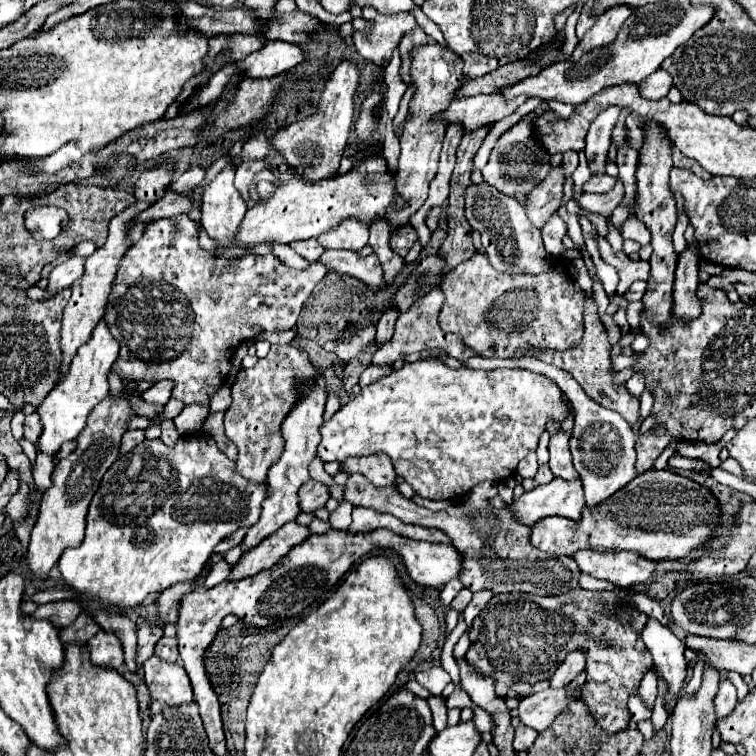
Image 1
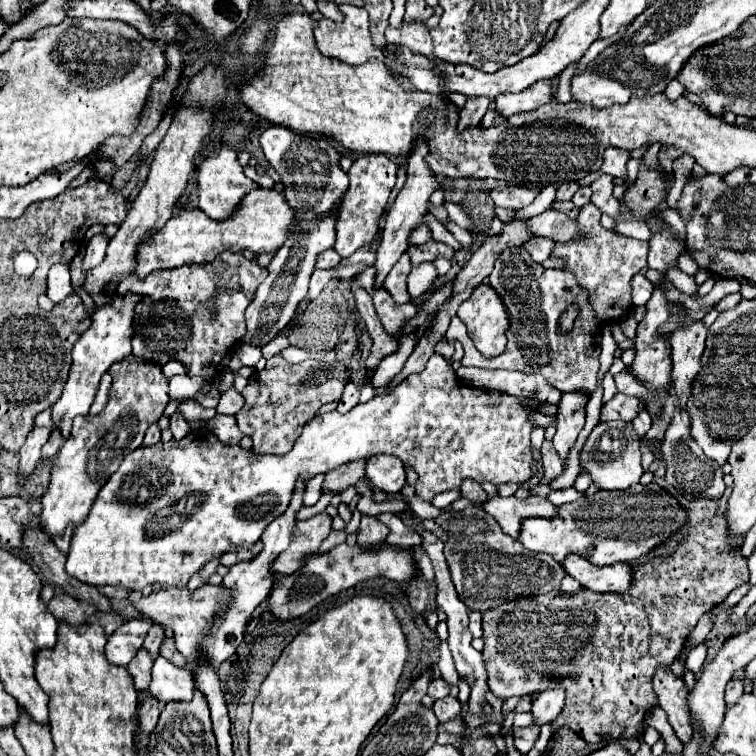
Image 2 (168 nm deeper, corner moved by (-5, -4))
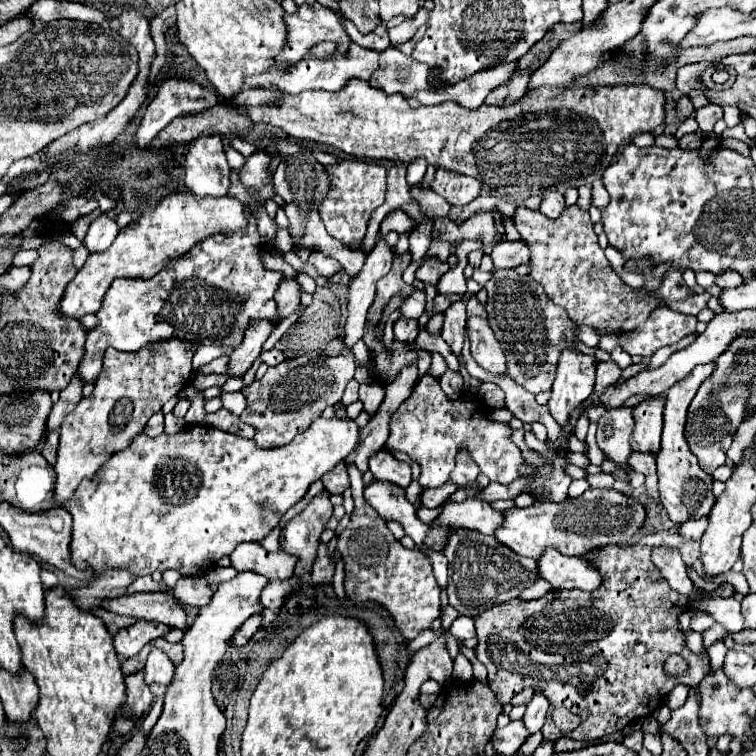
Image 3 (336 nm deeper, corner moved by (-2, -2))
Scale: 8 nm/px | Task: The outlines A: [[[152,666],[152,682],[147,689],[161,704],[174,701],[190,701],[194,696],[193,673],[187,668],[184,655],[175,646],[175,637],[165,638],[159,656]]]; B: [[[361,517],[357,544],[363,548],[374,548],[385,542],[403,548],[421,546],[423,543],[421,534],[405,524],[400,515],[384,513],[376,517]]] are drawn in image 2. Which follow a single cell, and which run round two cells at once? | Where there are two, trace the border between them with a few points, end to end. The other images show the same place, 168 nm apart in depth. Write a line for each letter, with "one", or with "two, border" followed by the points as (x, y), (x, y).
A: two, border (159, 655), (175, 665), (184, 667)
B: two, border (374, 517), (387, 528), (386, 541)

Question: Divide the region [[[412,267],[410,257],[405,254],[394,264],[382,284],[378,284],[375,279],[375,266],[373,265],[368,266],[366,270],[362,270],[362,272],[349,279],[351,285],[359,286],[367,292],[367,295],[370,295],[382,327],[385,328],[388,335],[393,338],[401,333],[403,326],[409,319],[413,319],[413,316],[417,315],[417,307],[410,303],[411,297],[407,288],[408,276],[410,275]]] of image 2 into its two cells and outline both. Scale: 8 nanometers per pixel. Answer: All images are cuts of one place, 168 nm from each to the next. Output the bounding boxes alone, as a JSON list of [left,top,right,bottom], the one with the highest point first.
[[384,254,412,305],[349,266,417,338]]

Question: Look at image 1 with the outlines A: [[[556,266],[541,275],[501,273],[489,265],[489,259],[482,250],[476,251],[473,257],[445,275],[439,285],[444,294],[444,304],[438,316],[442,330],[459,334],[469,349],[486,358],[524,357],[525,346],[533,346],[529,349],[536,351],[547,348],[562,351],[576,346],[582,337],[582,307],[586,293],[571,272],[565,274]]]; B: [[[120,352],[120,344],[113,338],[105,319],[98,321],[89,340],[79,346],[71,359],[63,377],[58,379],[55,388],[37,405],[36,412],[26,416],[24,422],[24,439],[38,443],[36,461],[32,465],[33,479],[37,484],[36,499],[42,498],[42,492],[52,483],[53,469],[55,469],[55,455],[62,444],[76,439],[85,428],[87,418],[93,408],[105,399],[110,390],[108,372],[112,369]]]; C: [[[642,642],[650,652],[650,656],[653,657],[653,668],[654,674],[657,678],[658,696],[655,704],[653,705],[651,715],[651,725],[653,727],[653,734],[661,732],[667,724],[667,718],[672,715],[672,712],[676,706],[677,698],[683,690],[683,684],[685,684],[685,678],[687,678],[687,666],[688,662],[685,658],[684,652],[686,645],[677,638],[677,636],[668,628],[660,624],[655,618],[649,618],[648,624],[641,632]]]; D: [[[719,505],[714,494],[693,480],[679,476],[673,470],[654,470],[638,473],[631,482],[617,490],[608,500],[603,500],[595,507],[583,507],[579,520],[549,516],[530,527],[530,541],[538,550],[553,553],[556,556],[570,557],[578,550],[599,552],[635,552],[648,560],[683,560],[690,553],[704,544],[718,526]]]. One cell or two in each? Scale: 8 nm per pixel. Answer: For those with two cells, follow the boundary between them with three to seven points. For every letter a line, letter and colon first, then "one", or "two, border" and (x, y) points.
A: one
B: two, border (36, 412), (41, 423), (41, 433), (38, 442)
C: two, border (657, 679), (659, 678), (666, 686), (664, 708), (669, 715)
D: one

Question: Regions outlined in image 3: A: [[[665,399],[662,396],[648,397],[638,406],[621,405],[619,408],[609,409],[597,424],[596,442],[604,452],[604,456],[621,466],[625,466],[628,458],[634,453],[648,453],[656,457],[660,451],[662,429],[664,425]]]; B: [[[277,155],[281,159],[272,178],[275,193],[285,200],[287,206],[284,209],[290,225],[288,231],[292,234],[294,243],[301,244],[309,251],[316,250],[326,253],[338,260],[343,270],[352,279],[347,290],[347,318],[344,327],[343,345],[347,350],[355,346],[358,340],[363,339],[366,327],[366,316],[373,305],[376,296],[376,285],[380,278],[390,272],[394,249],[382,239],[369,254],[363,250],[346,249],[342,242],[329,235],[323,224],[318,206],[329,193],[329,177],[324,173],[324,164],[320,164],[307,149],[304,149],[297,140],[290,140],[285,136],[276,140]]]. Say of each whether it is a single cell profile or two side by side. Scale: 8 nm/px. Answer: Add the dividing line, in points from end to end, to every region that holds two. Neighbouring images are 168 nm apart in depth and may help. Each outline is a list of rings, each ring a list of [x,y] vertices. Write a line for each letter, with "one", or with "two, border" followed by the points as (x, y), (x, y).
A: two, border (633, 407), (631, 412), (634, 424), (629, 438), (629, 445), (634, 452)
B: two, border (368, 254), (356, 275), (351, 278)

